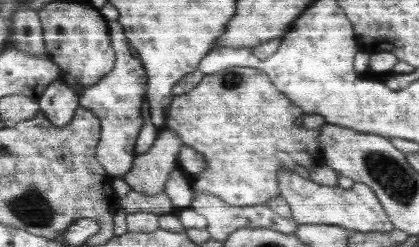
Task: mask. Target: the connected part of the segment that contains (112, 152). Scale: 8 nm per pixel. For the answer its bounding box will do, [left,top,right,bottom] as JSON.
[79,23,150,177]

